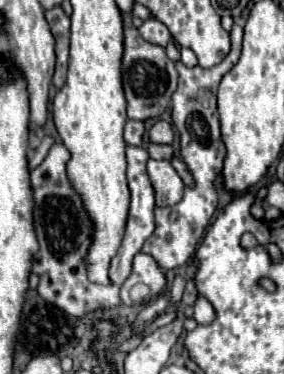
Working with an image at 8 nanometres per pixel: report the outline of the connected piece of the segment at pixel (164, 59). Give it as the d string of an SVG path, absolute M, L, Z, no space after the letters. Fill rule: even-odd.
M125 27L123 87L127 97L127 115L129 119L137 119L137 121L159 117L167 109L169 99L177 89L177 71L173 61L167 57L165 49L147 43L135 27Z

